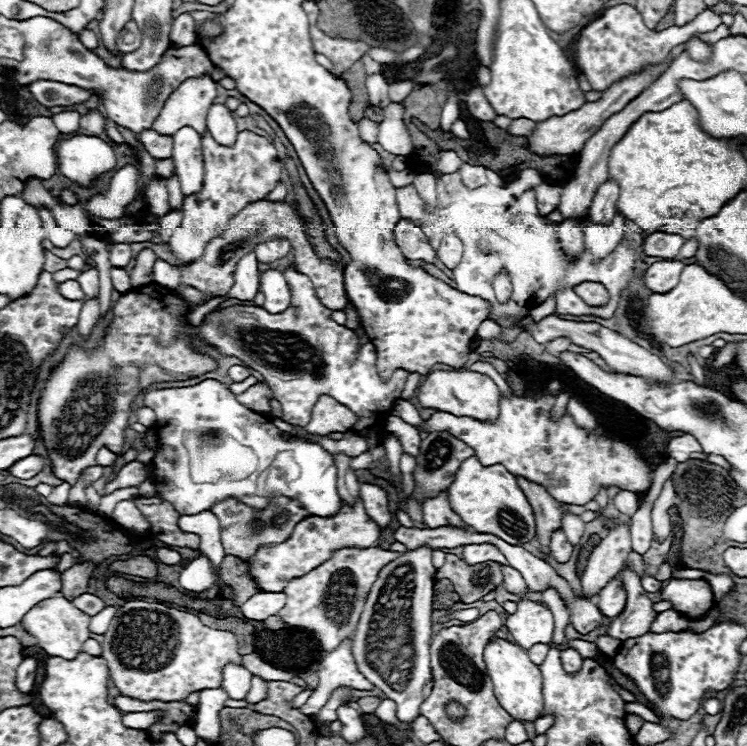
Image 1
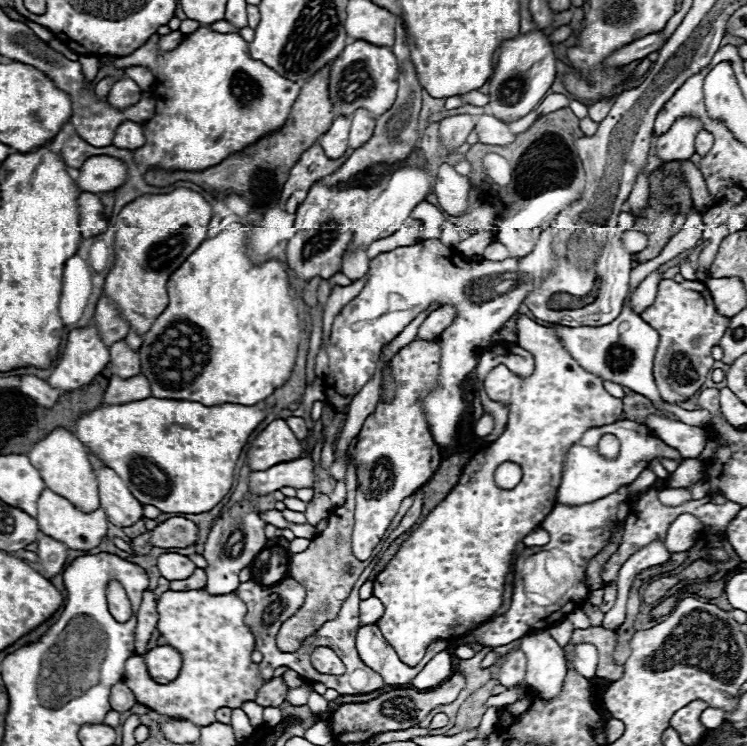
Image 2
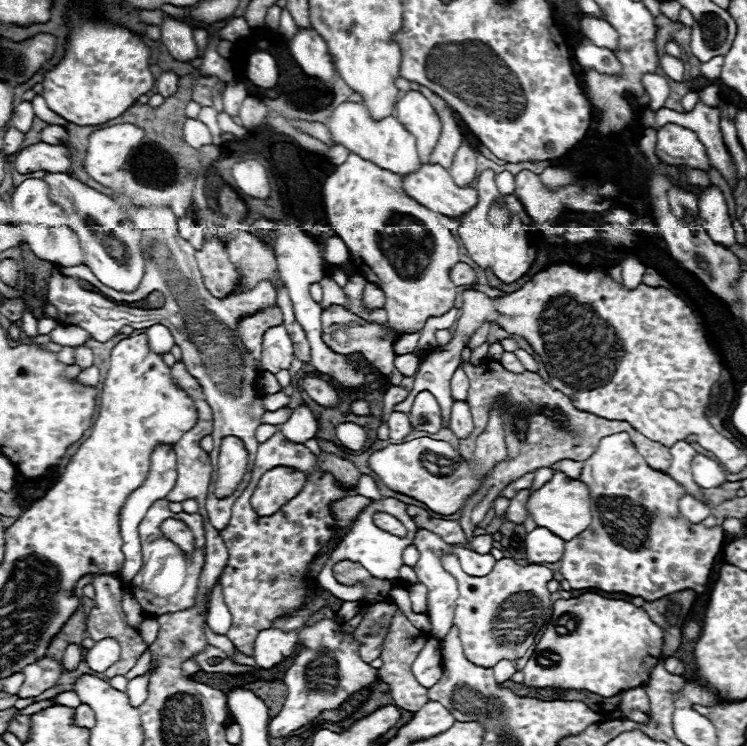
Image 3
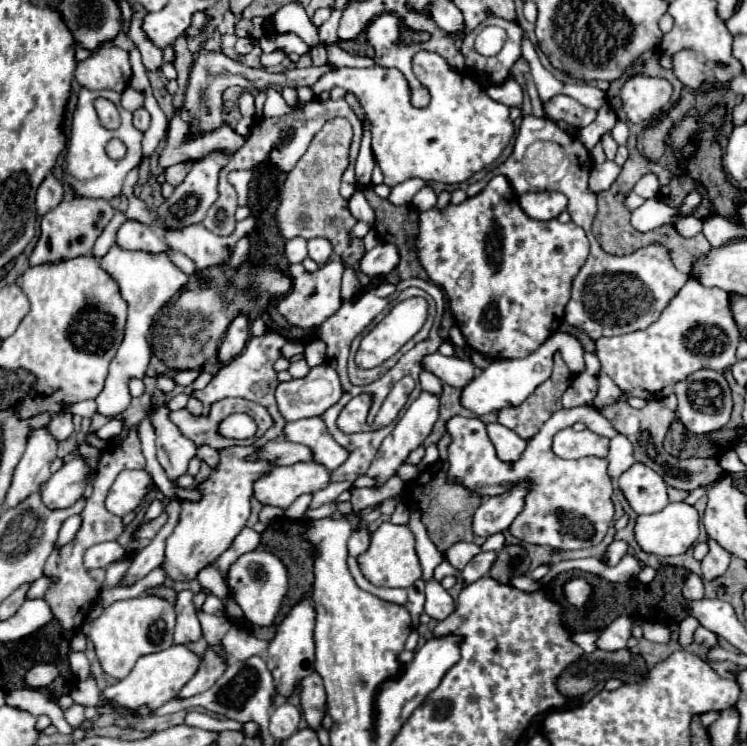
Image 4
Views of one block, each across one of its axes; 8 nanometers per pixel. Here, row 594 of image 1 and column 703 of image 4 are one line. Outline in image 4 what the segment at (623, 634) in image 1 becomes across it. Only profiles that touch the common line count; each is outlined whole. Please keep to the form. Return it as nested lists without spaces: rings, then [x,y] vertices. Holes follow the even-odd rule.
[[[702,626],[696,630],[694,640],[696,640],[700,646],[704,646],[704,648],[714,648],[714,646],[718,646],[718,636],[716,636],[714,632],[702,628]]]

